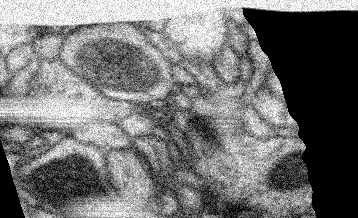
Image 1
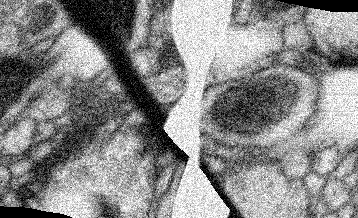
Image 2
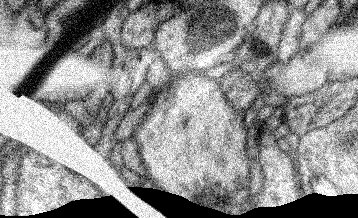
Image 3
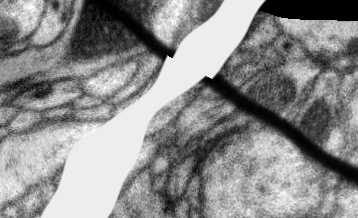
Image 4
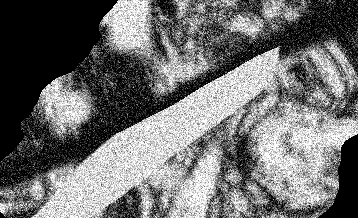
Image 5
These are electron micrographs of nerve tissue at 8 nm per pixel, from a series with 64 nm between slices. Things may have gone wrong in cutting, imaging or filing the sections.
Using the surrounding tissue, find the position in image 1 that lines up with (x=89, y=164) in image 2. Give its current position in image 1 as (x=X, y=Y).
(x=251, y=187)

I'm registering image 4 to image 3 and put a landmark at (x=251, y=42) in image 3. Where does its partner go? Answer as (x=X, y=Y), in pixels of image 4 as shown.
(x=307, y=114)

